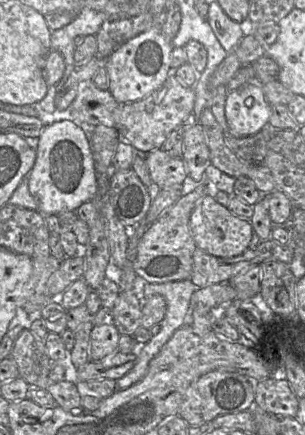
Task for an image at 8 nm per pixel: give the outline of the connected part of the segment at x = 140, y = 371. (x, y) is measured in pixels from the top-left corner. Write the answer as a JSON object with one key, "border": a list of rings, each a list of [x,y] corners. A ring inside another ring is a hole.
{"border":[[[191,279],[172,281],[166,283],[148,283],[145,285],[144,295],[147,301],[154,295],[161,295],[167,303],[167,309],[164,319],[159,323],[159,332],[152,339],[144,344],[138,352],[138,357],[133,368],[123,377],[116,381],[116,390],[125,390],[139,382],[147,373],[150,361],[159,353],[161,348],[172,337],[174,332],[189,322],[190,299],[194,292],[200,289]]]}

